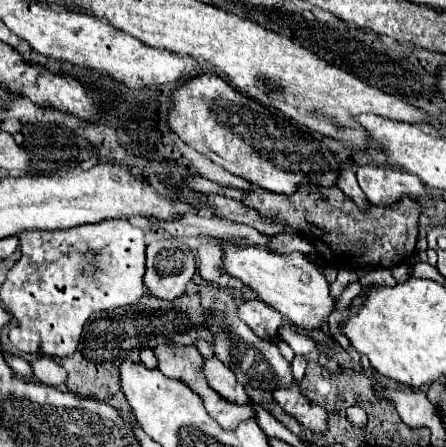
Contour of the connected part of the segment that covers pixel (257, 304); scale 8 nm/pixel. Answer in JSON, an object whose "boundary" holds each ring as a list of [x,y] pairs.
{"boundary":[[[248,299],[238,303],[238,317],[258,335],[270,341],[270,335],[278,335],[278,327],[282,325],[282,313],[274,307],[266,305],[260,299]]]}

